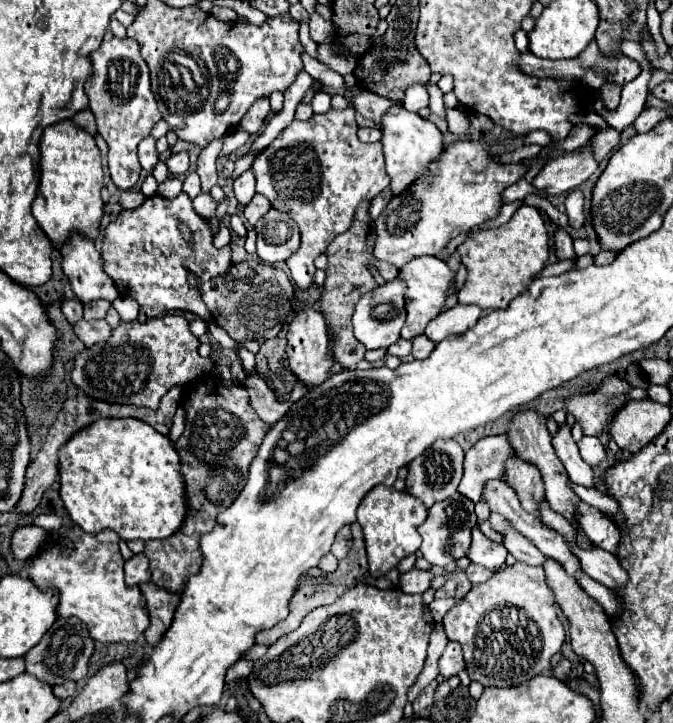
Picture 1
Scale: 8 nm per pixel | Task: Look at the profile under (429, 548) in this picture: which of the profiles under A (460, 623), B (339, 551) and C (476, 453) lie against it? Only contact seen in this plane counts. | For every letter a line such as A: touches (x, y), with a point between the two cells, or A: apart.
A: apart
B: apart
C: touches (466, 496)

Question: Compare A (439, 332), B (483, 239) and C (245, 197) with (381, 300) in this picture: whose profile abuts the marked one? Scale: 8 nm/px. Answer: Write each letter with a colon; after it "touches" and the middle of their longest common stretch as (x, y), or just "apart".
A: apart
B: apart
C: apart

